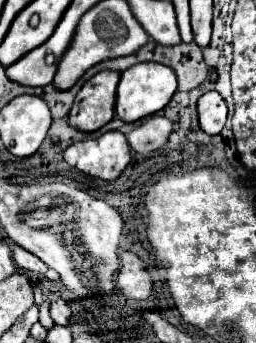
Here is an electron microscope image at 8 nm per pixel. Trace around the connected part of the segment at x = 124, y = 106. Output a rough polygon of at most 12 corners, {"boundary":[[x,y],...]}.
{"boundary":[[143,62],[121,72],[115,114],[135,122],[165,108],[175,72]]}

